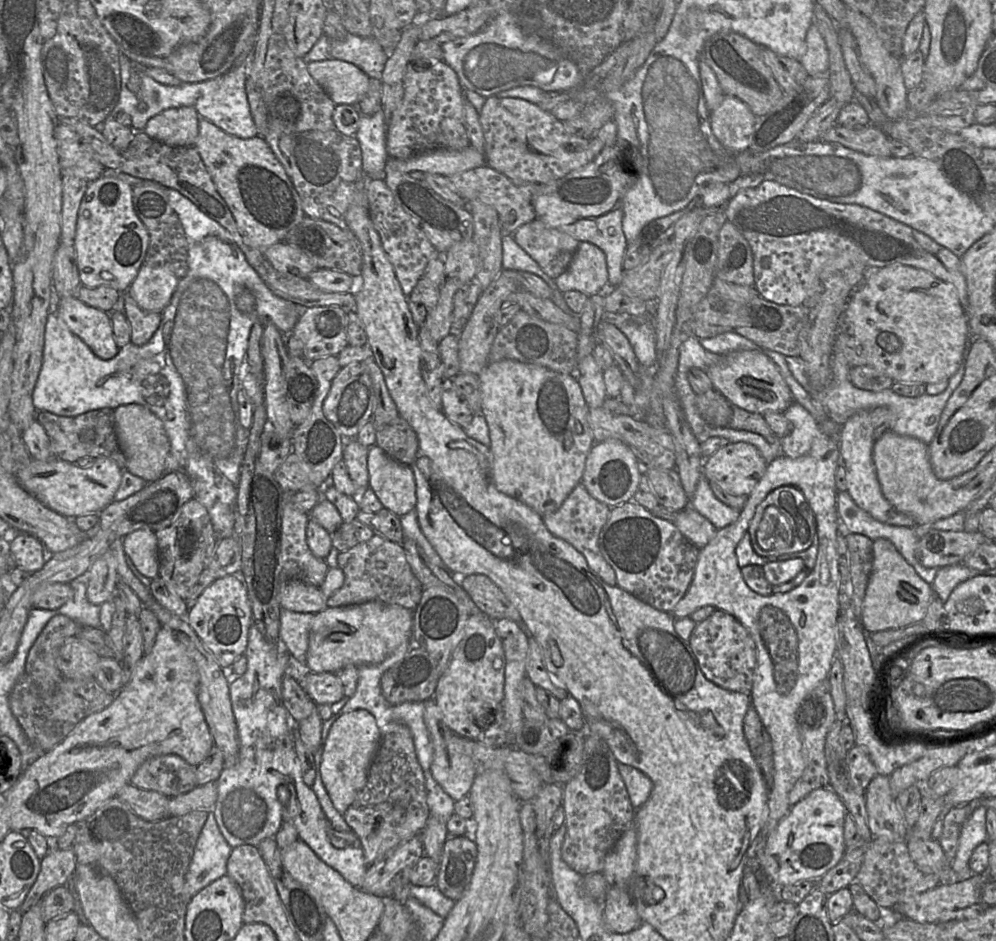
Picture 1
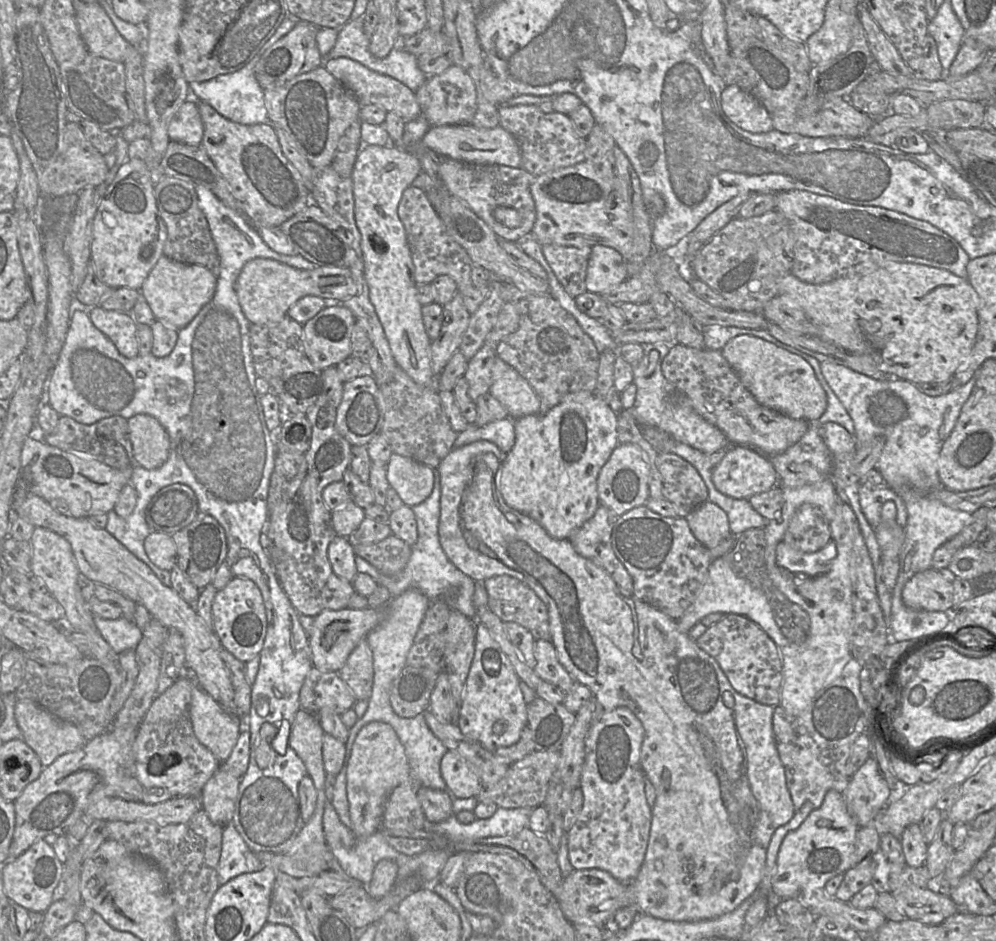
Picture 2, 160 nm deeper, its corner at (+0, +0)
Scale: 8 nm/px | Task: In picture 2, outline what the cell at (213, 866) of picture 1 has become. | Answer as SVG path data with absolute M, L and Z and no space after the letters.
M232 824L223 826L221 855L217 867L220 885L234 877L253 872L260 860L251 852Z

